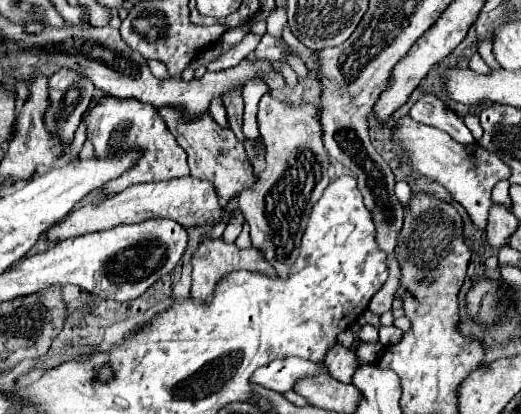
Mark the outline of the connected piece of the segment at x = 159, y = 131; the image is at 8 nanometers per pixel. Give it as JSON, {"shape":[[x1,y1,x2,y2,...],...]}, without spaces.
{"shape":[[94,95,92,101,94,107,84,115,82,123,86,125,86,139,94,145,96,157,106,159,108,155,116,155,116,151,124,151,124,147,144,147,140,163,136,163,136,167,132,167,132,171,126,171,120,179,106,183,98,191,100,195,114,195,136,183,168,181,190,173,186,163,186,152,178,145,175,137,170,135,156,107,140,103,138,99,116,99,112,95]]}

